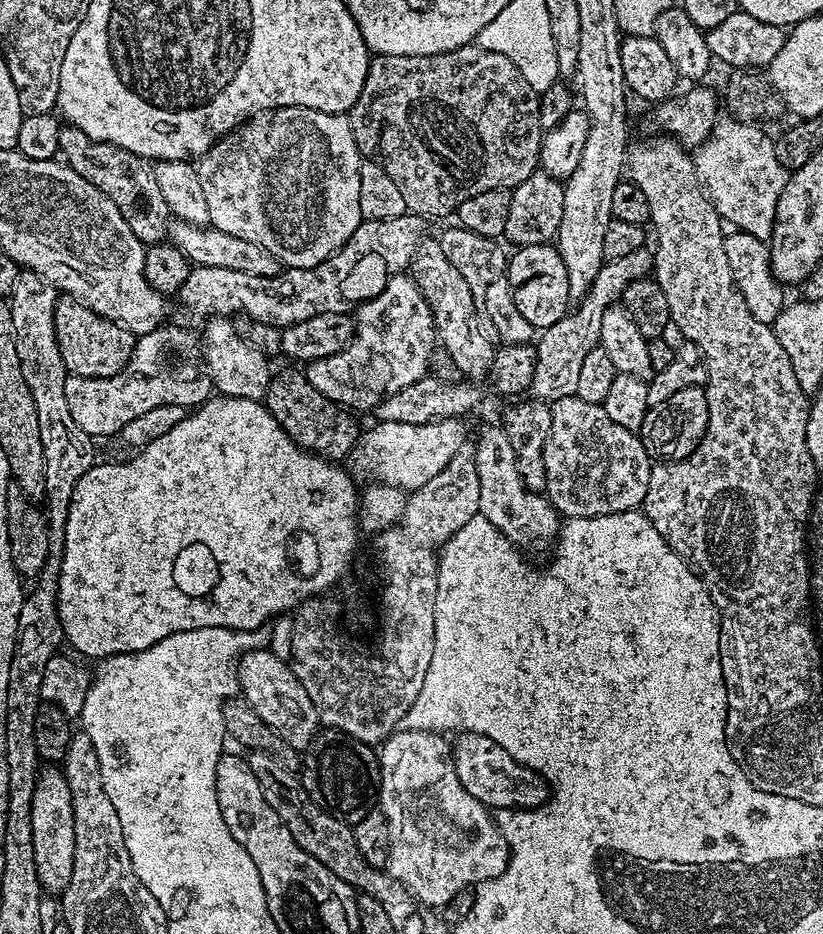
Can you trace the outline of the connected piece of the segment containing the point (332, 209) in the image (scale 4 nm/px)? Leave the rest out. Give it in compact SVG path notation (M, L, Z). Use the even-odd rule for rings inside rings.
M273 108L271 112L262 112L251 117L240 125L235 132L229 132L205 156L201 156L196 164L196 172L202 182L202 195L206 198L208 224L222 230L226 234L234 234L234 238L243 238L246 242L254 242L262 246L262 250L270 250L274 258L280 260L281 265L288 268L313 268L332 256L358 230L362 222L360 207L358 206L358 182L360 181L360 166L362 157L358 146L354 142L354 134L350 130L347 115L339 112L319 112L313 108Z

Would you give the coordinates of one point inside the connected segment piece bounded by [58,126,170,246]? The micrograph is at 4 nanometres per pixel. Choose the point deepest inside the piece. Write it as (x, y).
(128, 180)

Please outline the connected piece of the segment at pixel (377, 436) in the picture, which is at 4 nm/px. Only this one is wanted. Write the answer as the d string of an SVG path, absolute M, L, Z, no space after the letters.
M463 419L431 420L429 424L411 424L410 422L373 423L373 428L363 433L354 449L354 456L360 459L360 468L369 472L379 483L395 488L415 490L426 486L434 474L446 470L446 462L458 454L466 442Z

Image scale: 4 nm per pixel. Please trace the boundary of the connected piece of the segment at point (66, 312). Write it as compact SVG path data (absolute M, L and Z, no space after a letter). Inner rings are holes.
M61 295L54 306L54 334L62 354L64 369L73 376L110 378L118 374L132 360L137 337L130 330L94 314L72 296Z

